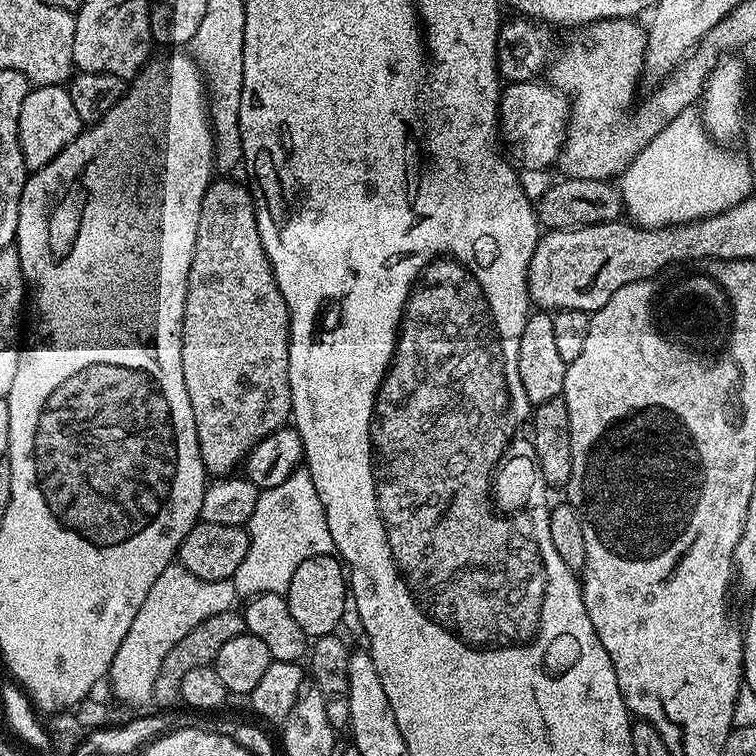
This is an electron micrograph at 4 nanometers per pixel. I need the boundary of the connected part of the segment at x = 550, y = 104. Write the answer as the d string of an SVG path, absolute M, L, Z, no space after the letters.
M527 80L508 84L500 94L500 135L507 159L517 169L551 169L559 161L568 133L568 115L572 113L569 97L547 83Z

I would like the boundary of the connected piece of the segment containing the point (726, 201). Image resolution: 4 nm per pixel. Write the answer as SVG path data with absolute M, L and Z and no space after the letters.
M695 107L682 110L655 136L655 138L634 158L623 176L619 177L618 187L624 200L627 219L638 228L669 228L671 224L688 224L691 220L705 220L719 212L738 206L747 196L753 195L753 169L743 159L731 156L727 147L713 140L704 129L704 117Z

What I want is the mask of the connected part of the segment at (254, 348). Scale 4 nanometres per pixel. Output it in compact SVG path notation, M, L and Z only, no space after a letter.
M232 178L213 179L202 198L182 326L182 378L194 410L200 457L205 473L212 478L235 473L255 444L285 427L292 415L286 298L278 290L262 246L251 191L228 179Z

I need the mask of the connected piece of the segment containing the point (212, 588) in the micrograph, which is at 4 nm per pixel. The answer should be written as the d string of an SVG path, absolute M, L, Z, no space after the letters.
M173 562L154 578L154 586L150 586L150 594L146 594L146 602L142 602L142 610L130 622L130 630L126 630L126 638L122 638L122 646L118 646L118 654L114 654L114 662L108 668L107 683L112 683L112 692L121 705L140 708L143 704L153 703L154 682L166 654L186 637L190 630L212 614L221 614L237 607L236 587L231 580L203 580L190 570L186 570L179 562Z

